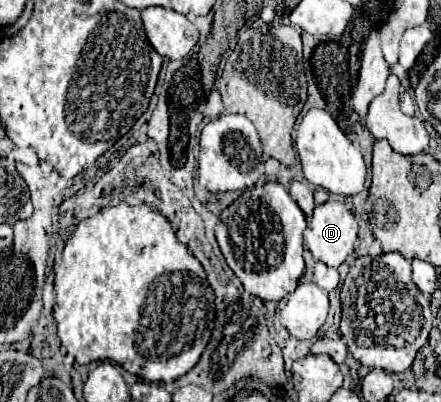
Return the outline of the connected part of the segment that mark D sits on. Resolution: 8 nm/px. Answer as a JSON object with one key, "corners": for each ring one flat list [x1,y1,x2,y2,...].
{"corners":[[328,199,326,203,318,205,314,209,312,221,308,223,308,227,304,231,304,243,310,249,310,253,314,255,314,259,322,261,330,267,342,265,346,261,346,257,350,253,354,253,356,241,358,241,358,221,348,211,348,207,342,199]]}

